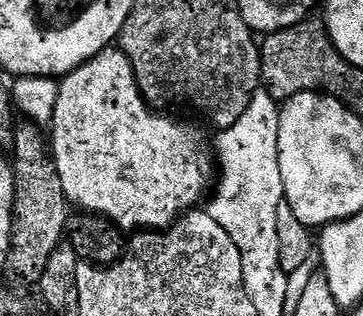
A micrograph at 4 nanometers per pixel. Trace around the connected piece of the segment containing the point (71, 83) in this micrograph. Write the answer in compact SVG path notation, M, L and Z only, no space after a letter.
M110 48L105 51L104 54L98 54L96 58L91 59L89 62L85 62L78 70L73 70L71 73L64 75L60 79L59 82L59 93L57 96L57 112L55 115L55 122L56 125L65 126L65 154L67 157L69 157L69 174L67 170L67 189L68 189L68 195L70 199L76 205L81 205L80 209L85 212L92 212L94 214L102 214L105 218L111 218L113 220L113 223L117 226L120 226L122 231L129 232L129 230L137 231L137 232L160 232L176 223L178 219L180 219L182 216L190 213L198 205L197 202L200 200L201 197L204 196L205 193L208 192L209 189L212 191L215 186L215 179L218 177L219 174L219 166L218 163L215 161L215 146L213 143L213 146L211 143L209 143L209 138L207 135L204 134L203 131L200 130L197 126L188 126L185 122L176 122L173 118L164 118L164 113L158 112L156 109L151 108L150 103L145 101L145 95L141 92L141 85L137 82L137 73L133 70L133 64L130 62L129 58L126 56L125 53L123 53L120 49L117 48Z

